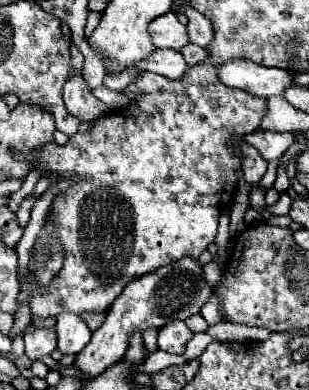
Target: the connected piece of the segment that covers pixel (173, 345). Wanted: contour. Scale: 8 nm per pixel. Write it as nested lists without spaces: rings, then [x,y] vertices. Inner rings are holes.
[[[174,320],[160,328],[158,332],[158,348],[168,354],[182,354],[186,342],[194,336],[194,332],[182,320]]]

